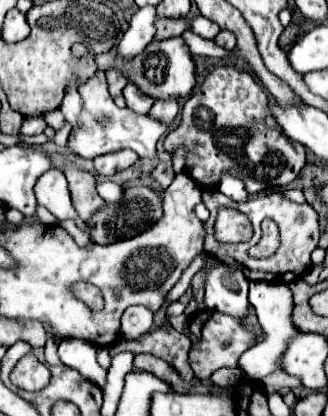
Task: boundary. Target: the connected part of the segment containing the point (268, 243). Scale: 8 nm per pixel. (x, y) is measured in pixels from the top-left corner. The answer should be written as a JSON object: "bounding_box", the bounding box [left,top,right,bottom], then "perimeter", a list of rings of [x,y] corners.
{"bounding_box":[249,219,279,257],"perimeter":[[[265,219],[261,223],[262,237],[258,241],[258,245],[254,245],[249,249],[249,255],[252,257],[266,257],[272,255],[272,251],[278,249],[279,229],[276,223],[270,219]]]}

